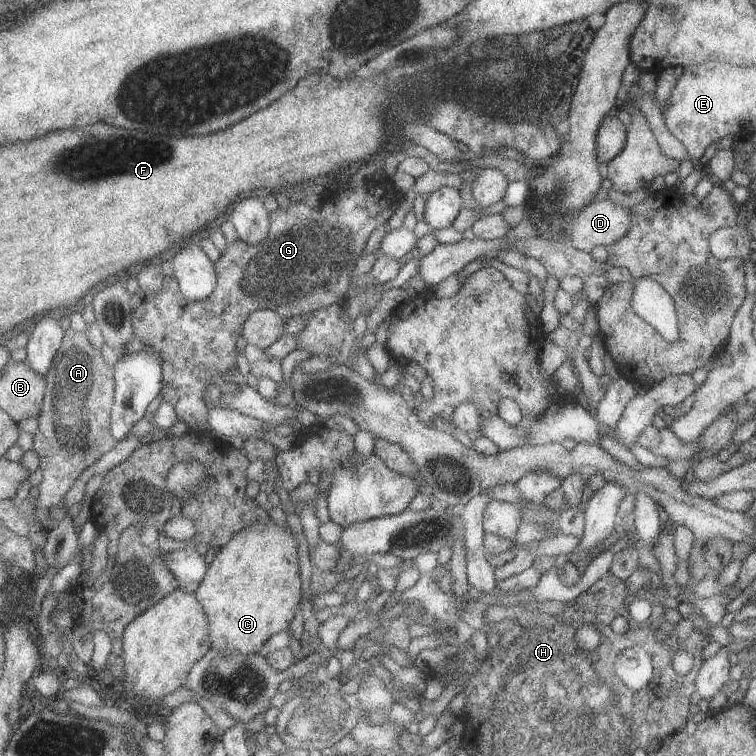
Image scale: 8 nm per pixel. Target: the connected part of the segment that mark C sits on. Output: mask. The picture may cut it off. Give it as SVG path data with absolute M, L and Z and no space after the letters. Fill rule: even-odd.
M273 520L246 527L235 540L218 552L208 577L197 590L197 598L205 607L211 621L211 638L213 646L224 657L243 653L252 655L262 653L272 636L283 631L290 631L292 620L301 613L302 604L302 566L300 566L300 548L298 538L289 528L280 526Z

